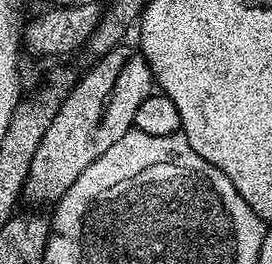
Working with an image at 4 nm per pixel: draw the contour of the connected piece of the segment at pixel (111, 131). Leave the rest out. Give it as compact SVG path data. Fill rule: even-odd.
M123 43L117 49L108 51L93 63L94 66L86 74L79 76L74 82L70 94L60 103L60 111L48 123L48 131L44 131L44 139L40 139L40 147L36 147L36 155L32 159L32 167L28 171L26 188L24 190L25 200L31 201L31 206L47 207L53 206L84 175L84 167L96 163L116 139L120 139L132 128L136 107L148 99L148 95L155 88L154 76L150 65L144 59L144 55L134 47L129 49L129 44Z

